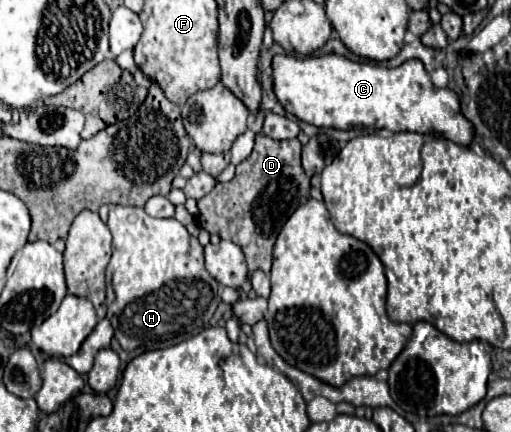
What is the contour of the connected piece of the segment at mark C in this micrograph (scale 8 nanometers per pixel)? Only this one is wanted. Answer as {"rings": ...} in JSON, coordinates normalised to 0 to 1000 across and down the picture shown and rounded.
{"rings":[[[654,120],[607,134],[540,125],[532,134],[532,199],[560,259],[626,296],[795,301],[861,310],[904,338],[924,329],[928,296],[904,269],[896,222],[877,204],[853,204],[822,139],[795,139],[779,157],[751,157],[720,144],[689,144]]]}

